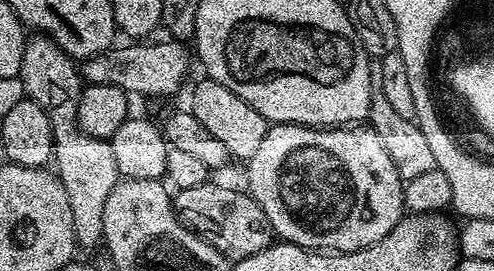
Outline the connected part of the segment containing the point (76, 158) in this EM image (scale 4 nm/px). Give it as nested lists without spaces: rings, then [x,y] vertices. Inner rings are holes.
[[[34,33],[32,36],[26,37],[19,77],[25,89],[26,99],[39,104],[39,108],[43,108],[43,112],[47,112],[47,120],[53,129],[52,161],[55,163],[57,178],[63,184],[63,188],[67,188],[67,201],[71,204],[71,220],[73,221],[73,231],[77,237],[77,245],[82,251],[96,251],[103,242],[103,210],[106,207],[107,196],[115,188],[119,175],[115,164],[115,152],[111,149],[109,141],[104,138],[87,136],[87,132],[83,132],[77,123],[79,96],[83,89],[82,71],[79,69],[78,63],[70,58],[69,53],[63,48],[59,48],[59,44],[55,44],[43,34]]]

